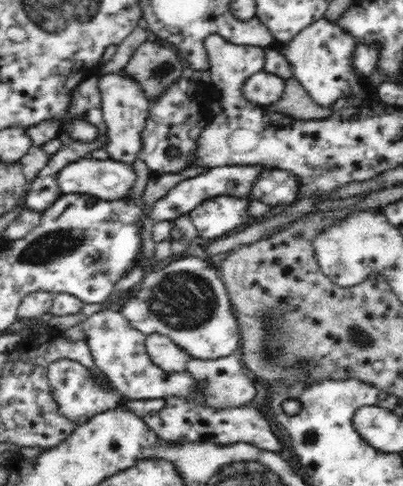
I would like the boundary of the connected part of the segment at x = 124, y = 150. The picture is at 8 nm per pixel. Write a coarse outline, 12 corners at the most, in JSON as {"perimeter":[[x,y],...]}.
{"perimeter":[[124,72],[98,76],[109,158],[131,165],[153,103]]}

